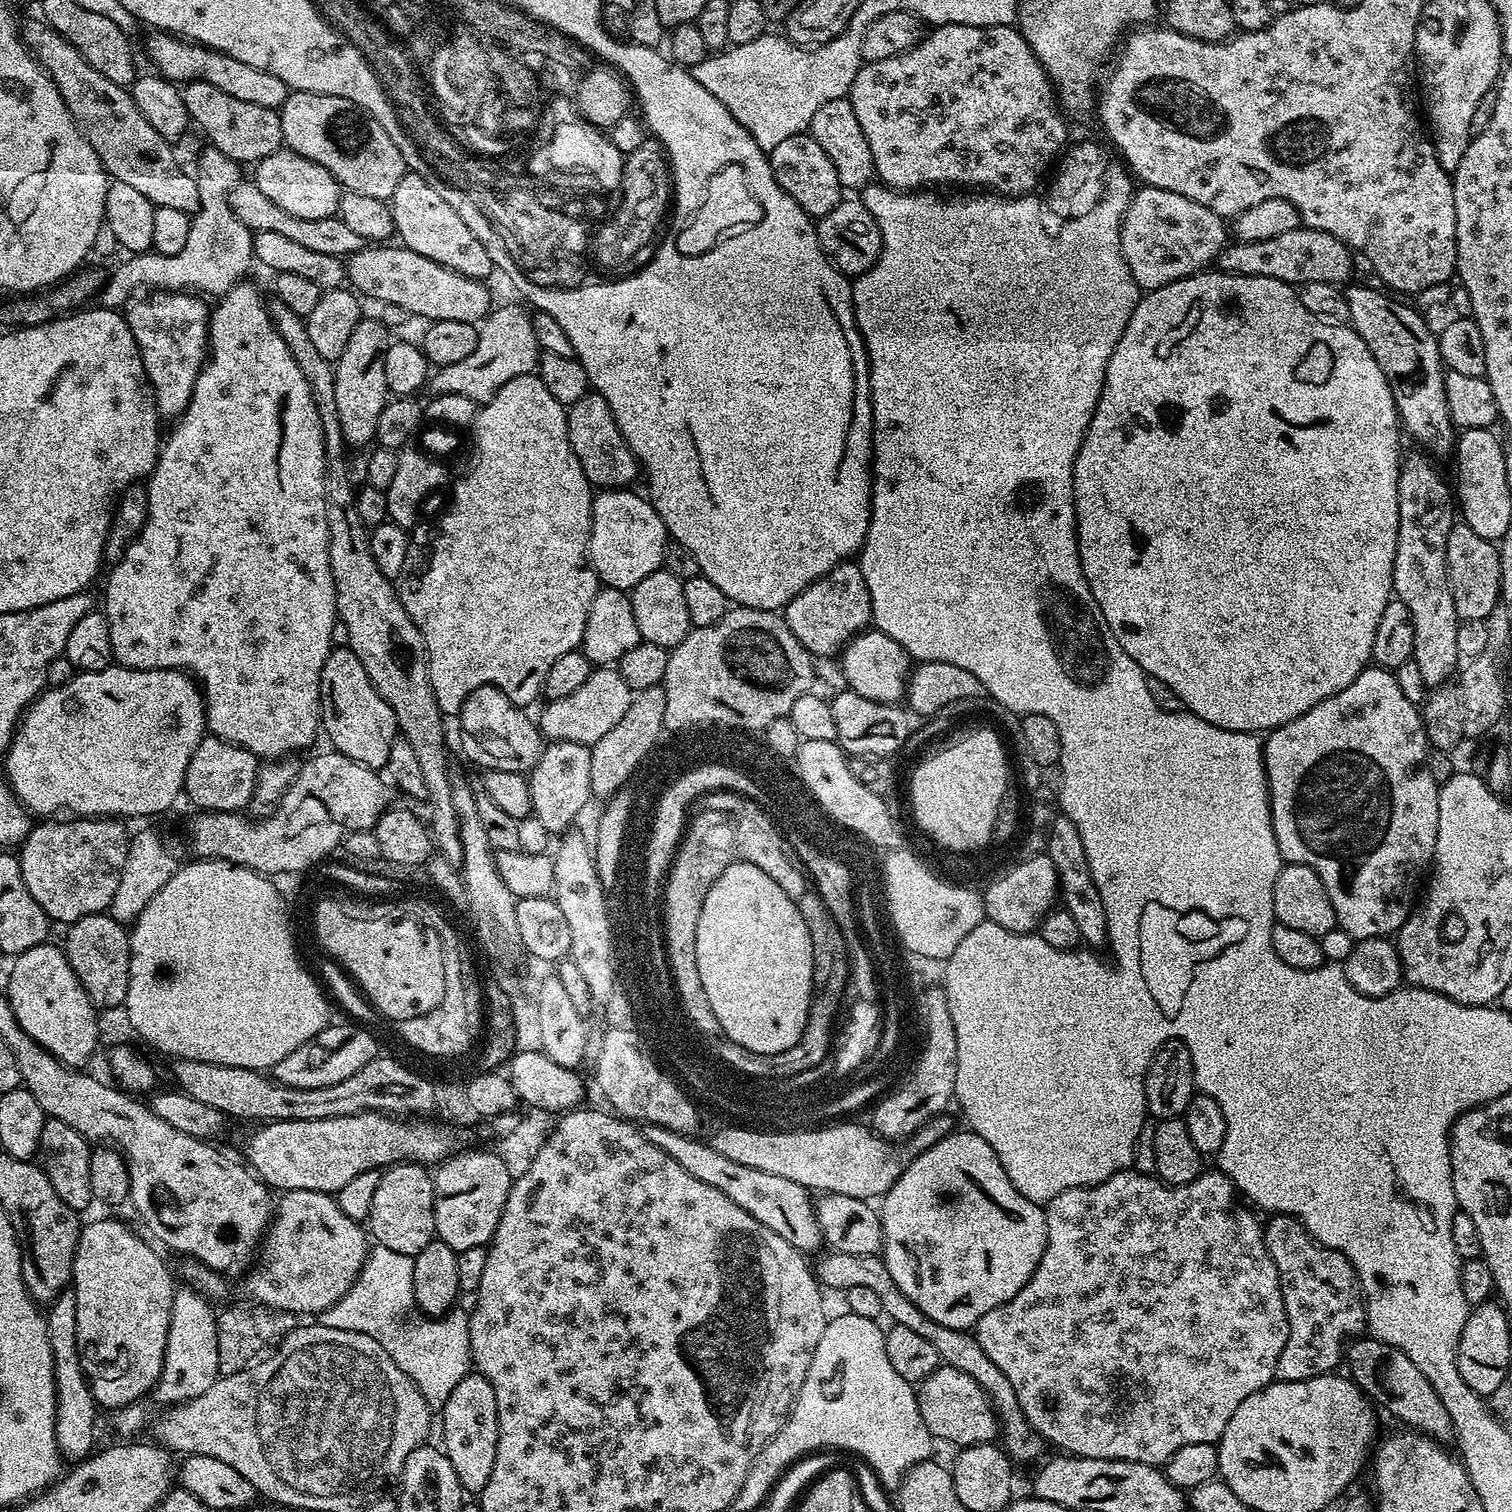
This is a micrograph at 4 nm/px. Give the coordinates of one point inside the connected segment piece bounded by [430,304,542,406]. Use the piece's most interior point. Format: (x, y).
(508, 347)

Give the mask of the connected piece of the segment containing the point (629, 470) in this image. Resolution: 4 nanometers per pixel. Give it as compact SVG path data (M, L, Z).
M589 391L578 402L567 405L568 437L572 452L578 458L589 484L597 489L628 488L638 480L636 456L628 443L622 438L618 426L614 422L614 414L610 414L610 406L606 406L606 398Z

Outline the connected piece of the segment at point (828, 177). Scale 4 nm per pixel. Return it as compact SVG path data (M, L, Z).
M801 134L784 139L774 150L768 153L768 161L772 167L774 178L802 210L813 218L830 214L834 206L838 206L842 199L842 189L838 182L838 173L834 171L834 162L826 155L826 150L818 146L818 142L811 134Z

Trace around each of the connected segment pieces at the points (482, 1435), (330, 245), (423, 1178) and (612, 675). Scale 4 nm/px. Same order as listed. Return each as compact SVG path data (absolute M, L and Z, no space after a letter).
M469 1374L454 1386L450 1398L446 1398L446 1406L439 1413L438 1428L444 1431L442 1450L450 1458L458 1482L465 1493L479 1494L486 1482L490 1482L498 1442L498 1402L494 1398L494 1386L490 1386L486 1377Z
M241 182L234 186L231 194L228 196L229 206L237 216L238 221L244 223L249 230L255 234L265 232L266 234L282 234L285 238L290 238L293 242L298 242L301 246L306 246L309 250L314 250L321 254L334 254L341 258L347 258L355 254L357 250L365 247L366 241L358 238L346 222L340 220L339 215L330 218L294 218L294 214L286 214L254 182Z
M407 1162L389 1164L380 1172L378 1190L366 1221L371 1239L379 1247L415 1258L422 1250L426 1250L431 1240L436 1239L435 1201L436 1182L433 1173L425 1165Z
M612 666L597 667L590 674L590 678L586 678L585 684L578 690L574 690L574 694L566 694L566 698L561 700L549 700L543 705L544 713L538 716L538 727L541 733L552 742L565 740L574 744L594 745L598 742L598 738L602 738L602 734L607 734L614 726L618 726L618 718L626 714L633 695L631 686L624 681L619 670Z

